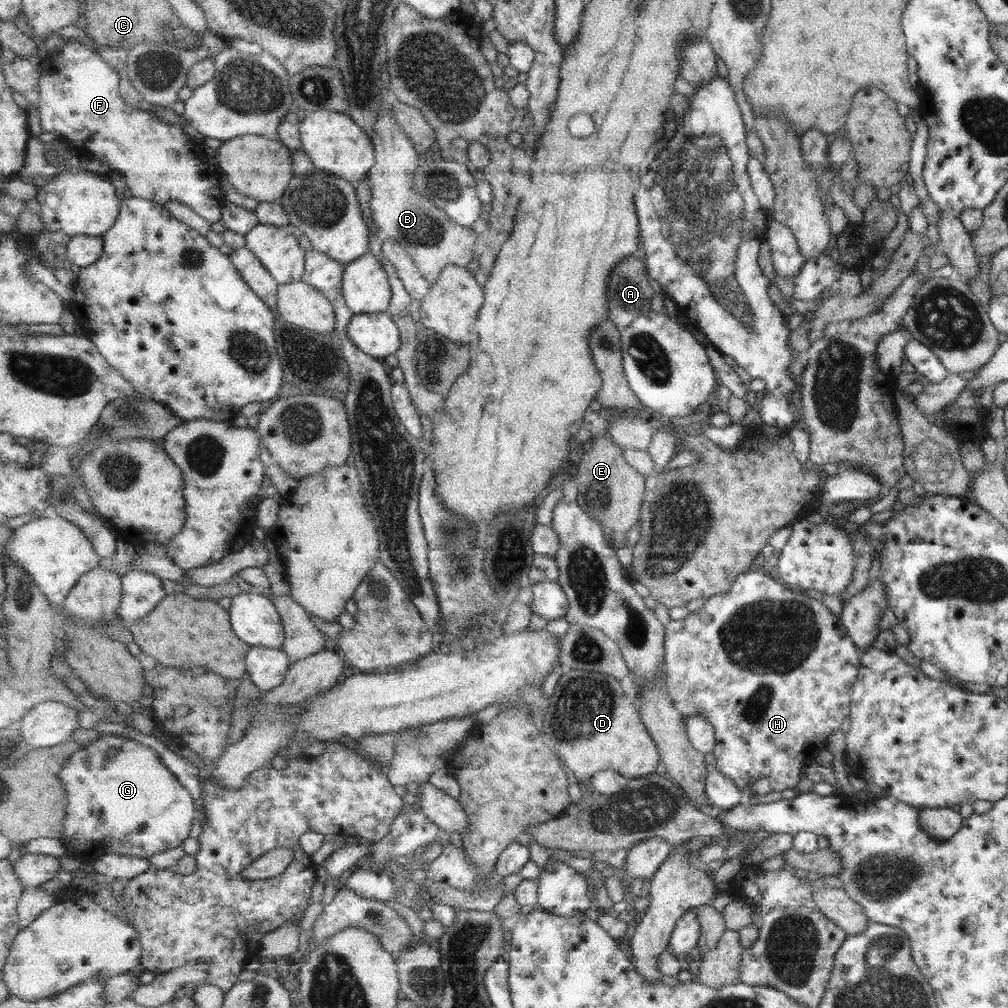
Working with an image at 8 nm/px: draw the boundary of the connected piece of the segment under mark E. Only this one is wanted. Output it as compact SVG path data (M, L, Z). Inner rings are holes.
M596 437L591 439L582 454L581 463L574 467L574 472L579 479L579 503L593 518L602 521L606 529L606 538L614 541L614 547L618 549L624 545L628 546L628 532L641 522L642 511L647 495L647 476L642 474L624 455L624 448L614 438Z

